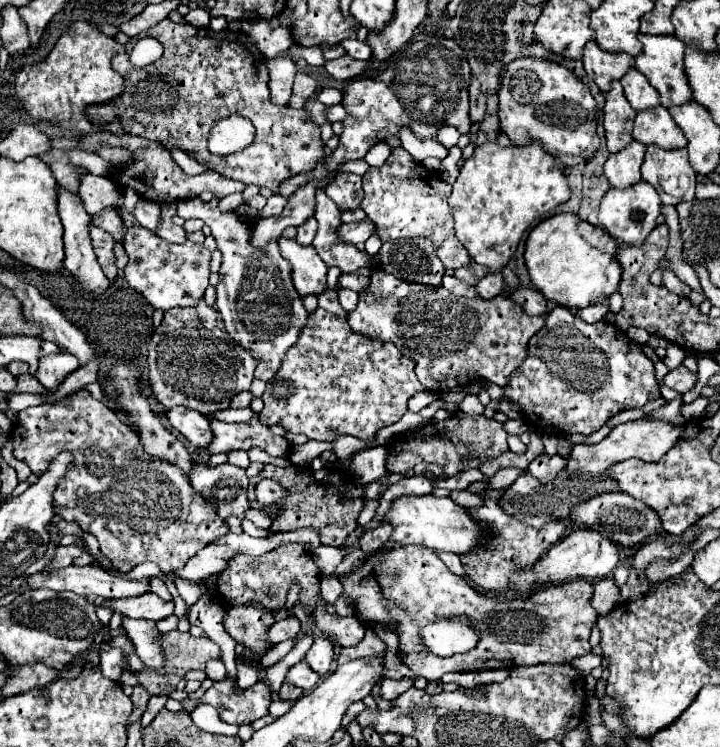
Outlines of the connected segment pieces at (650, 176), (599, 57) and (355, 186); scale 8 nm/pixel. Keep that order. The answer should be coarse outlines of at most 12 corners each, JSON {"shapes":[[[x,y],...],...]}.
{"shapes":[[[648,147],[642,179],[664,205],[694,199],[686,149]],[[586,43],[582,63],[588,77],[606,93],[634,59],[606,53]],[[340,173],[326,195],[340,209],[356,209],[364,197],[362,177]]]}

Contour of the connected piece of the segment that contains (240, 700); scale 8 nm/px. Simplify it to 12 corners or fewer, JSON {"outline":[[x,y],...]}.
{"outline":[[234,681],[214,683],[186,711],[210,703],[220,719],[234,725],[268,715],[270,689],[258,681],[234,693]]}

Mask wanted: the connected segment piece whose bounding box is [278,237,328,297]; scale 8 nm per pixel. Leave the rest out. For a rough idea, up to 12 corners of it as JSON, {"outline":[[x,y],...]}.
{"outline":[[278,239],[296,291],[320,295],[328,267],[314,247]]}

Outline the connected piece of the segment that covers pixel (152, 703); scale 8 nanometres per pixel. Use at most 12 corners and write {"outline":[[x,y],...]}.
{"outline":[[150,697],[148,711],[140,719],[142,727],[164,709],[168,697]]}

